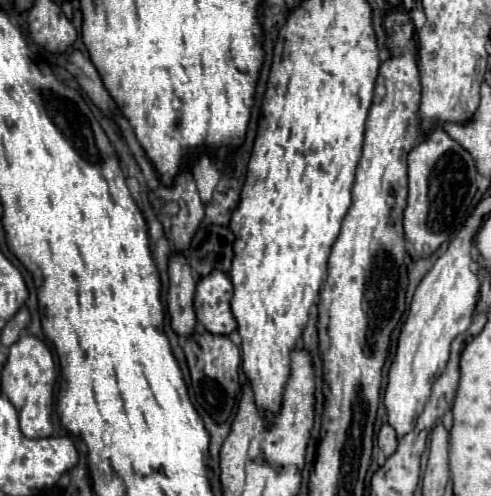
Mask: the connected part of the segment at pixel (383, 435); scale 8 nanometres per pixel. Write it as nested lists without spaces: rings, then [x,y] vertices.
[[[383,424],[381,432],[379,432],[379,436],[377,436],[377,444],[379,444],[379,448],[383,450],[383,454],[385,454],[387,458],[395,452],[395,448],[397,448],[397,438],[395,438],[395,430],[393,430],[389,424]]]

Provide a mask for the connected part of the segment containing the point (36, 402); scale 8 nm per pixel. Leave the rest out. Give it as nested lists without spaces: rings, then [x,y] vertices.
[[[23,334],[9,348],[1,372],[1,392],[9,398],[19,414],[19,426],[27,438],[47,438],[54,434],[51,420],[54,405],[55,362],[49,348],[35,336]]]

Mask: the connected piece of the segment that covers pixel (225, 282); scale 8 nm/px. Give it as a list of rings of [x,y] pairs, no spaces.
[[[213,270],[197,282],[195,314],[211,334],[229,334],[235,330],[235,318],[229,308],[231,294],[233,284],[221,270]]]

